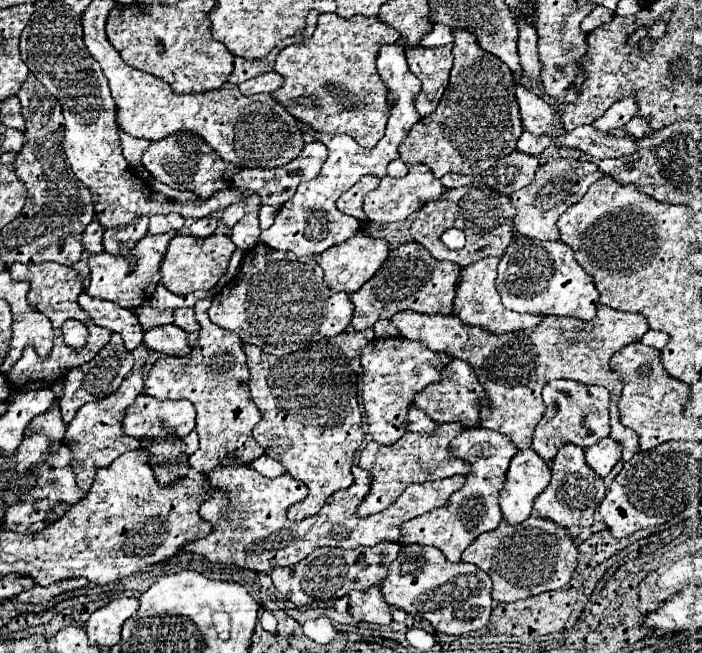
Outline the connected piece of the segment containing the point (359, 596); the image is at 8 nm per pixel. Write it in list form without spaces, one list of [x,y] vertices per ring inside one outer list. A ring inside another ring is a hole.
[[[369,586],[365,592],[351,590],[349,592],[349,612],[357,622],[373,622],[373,624],[391,622],[391,606],[383,602],[379,586]]]

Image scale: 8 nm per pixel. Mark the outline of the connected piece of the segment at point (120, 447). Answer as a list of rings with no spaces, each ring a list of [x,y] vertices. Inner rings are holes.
[[[135,370],[133,374],[129,374],[121,386],[117,388],[117,392],[109,394],[103,400],[95,400],[91,404],[85,404],[79,408],[79,412],[75,414],[75,418],[71,420],[71,424],[67,424],[65,430],[65,444],[73,454],[71,460],[71,470],[75,474],[75,482],[77,488],[83,490],[85,494],[89,492],[91,484],[93,484],[93,476],[97,468],[109,466],[119,454],[127,452],[127,450],[139,450],[139,438],[129,438],[123,434],[121,430],[121,418],[123,418],[123,410],[141,394],[143,388],[143,374],[139,370]]]

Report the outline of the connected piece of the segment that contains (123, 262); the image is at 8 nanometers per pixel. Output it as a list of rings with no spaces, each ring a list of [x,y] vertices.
[[[145,234],[131,250],[131,256],[135,258],[135,276],[131,274],[131,264],[127,256],[115,256],[109,252],[101,252],[101,254],[91,254],[89,258],[89,270],[91,270],[91,284],[87,288],[89,296],[95,298],[103,298],[103,300],[111,300],[117,302],[123,308],[135,310],[137,306],[141,306],[147,298],[151,298],[151,294],[155,292],[157,284],[159,284],[159,262],[163,260],[163,254],[167,250],[167,242],[175,236],[173,234]]]

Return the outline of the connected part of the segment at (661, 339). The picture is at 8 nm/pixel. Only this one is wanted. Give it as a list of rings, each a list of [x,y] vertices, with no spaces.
[[[649,330],[649,332],[641,338],[641,342],[647,344],[647,346],[653,346],[653,348],[657,348],[657,350],[661,350],[661,348],[665,348],[665,344],[669,344],[669,336],[663,334],[663,332],[659,332],[659,330]]]

